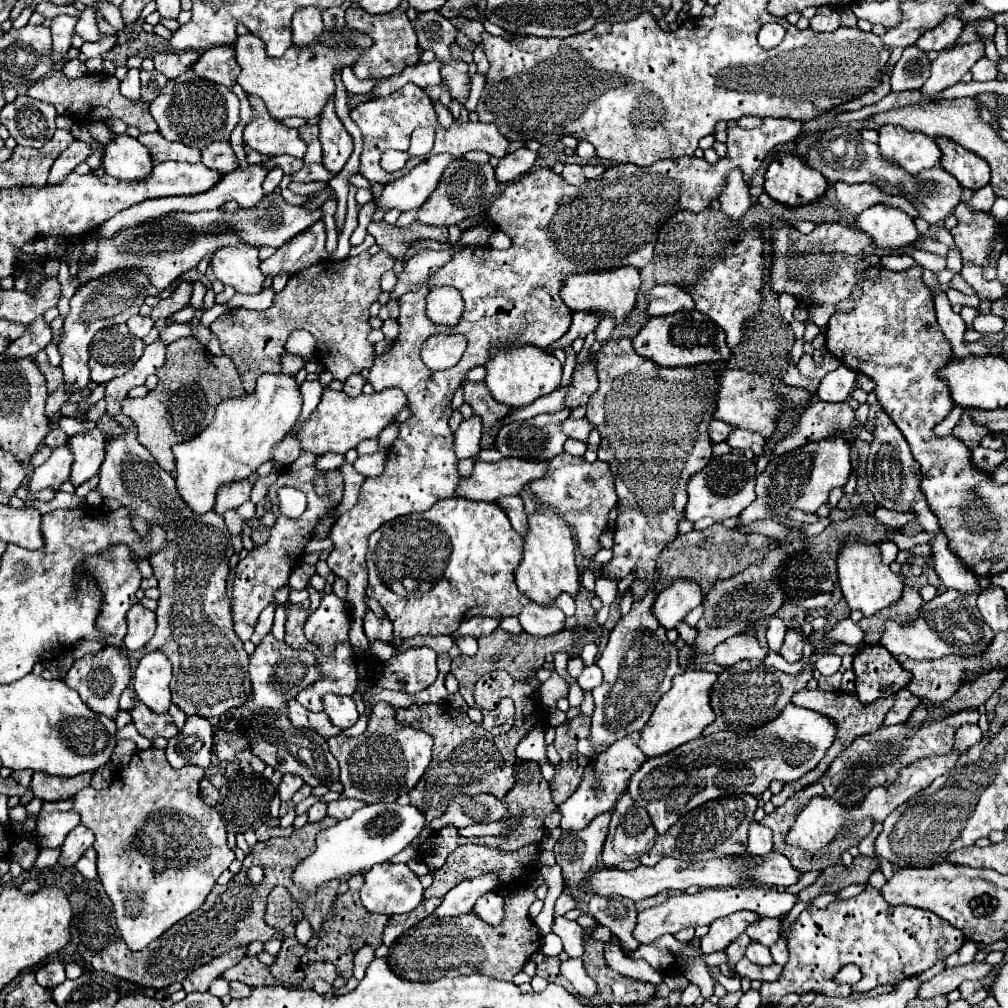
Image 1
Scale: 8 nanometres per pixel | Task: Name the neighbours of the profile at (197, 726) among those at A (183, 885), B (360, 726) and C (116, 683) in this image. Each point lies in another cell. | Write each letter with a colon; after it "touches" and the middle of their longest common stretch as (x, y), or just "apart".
A: touches (183, 765)
B: apart
C: apart

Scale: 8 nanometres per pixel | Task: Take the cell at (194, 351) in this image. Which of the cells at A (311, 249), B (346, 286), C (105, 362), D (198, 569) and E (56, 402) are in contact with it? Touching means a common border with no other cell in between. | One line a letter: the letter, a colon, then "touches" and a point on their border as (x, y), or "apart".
A: apart
B: touches (236, 371)
C: apart
D: touches (139, 441)
E: apart

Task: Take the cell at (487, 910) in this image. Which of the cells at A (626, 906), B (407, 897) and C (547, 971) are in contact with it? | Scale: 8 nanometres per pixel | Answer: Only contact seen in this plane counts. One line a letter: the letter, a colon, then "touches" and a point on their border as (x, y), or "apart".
A: apart
B: apart
C: apart

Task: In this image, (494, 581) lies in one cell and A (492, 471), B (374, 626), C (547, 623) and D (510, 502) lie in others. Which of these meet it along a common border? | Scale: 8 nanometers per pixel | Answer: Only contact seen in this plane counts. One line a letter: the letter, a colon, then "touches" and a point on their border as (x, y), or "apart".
A: touches (474, 499)
B: touches (390, 623)
C: touches (523, 607)
D: touches (507, 519)

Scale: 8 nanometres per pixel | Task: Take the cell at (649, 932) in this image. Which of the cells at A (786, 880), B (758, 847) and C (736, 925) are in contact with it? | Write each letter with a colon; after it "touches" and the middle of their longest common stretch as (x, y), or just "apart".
A: touches (763, 885)
B: apart
C: touches (734, 912)

